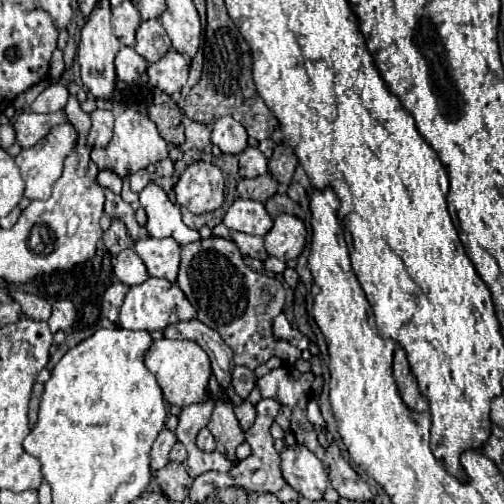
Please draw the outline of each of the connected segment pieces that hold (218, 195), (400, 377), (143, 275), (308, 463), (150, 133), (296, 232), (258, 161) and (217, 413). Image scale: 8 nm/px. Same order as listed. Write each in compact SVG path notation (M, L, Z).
M193 163L183 171L175 193L177 203L195 215L215 211L223 203L223 175L213 163Z
M401 347L395 349L395 359L393 359L393 377L397 381L397 387L399 387L399 395L401 399L405 401L405 405L411 409L411 411L419 411L419 413L429 413L429 403L427 399L419 393L419 387L417 387L417 381L409 369L409 363L407 363L407 355Z
M125 249L117 255L117 263L115 263L115 269L113 269L115 277L125 283L125 285L139 285L139 283L145 283L147 281L147 269L141 261L141 257L133 251L133 249Z
M305 445L285 447L281 451L281 469L287 485L309 501L321 501L329 485L323 463Z
M127 107L121 115L115 117L115 133L113 133L109 147L93 149L91 159L97 163L99 169L111 169L119 177L123 177L127 173L135 173L139 169L145 169L151 163L165 159L167 149L169 147L167 147L165 139L159 135L155 123L149 121L149 117L145 117L145 113L139 113L131 107Z
M279 215L273 229L265 235L265 249L269 255L287 261L299 257L307 241L307 229L295 215Z
M247 147L239 153L239 175L241 177L259 177L267 171L267 159L257 147Z
M219 393L219 399L215 403L211 421L207 425L207 429L213 433L215 441L217 441L217 451L225 453L225 457L229 457L231 461L237 459L235 449L243 443L243 431L239 427L239 421L233 413L233 405L223 401L223 393Z

